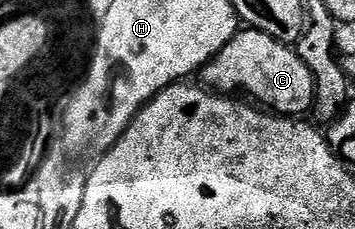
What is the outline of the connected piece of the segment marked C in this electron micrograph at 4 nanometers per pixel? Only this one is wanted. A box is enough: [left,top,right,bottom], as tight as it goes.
[201,26,315,118]

